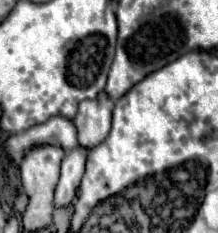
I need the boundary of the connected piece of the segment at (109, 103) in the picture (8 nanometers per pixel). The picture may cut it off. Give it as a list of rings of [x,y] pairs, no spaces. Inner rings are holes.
[[[100,93],[94,101],[82,101],[78,107],[78,115],[74,117],[74,125],[78,129],[78,145],[86,147],[96,147],[106,139],[110,131],[110,121],[112,121],[112,109],[114,101],[106,97],[106,93]]]

